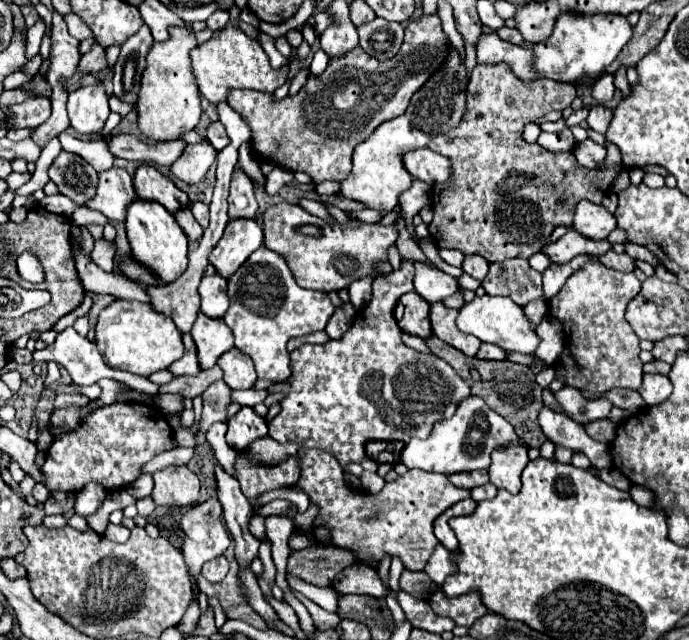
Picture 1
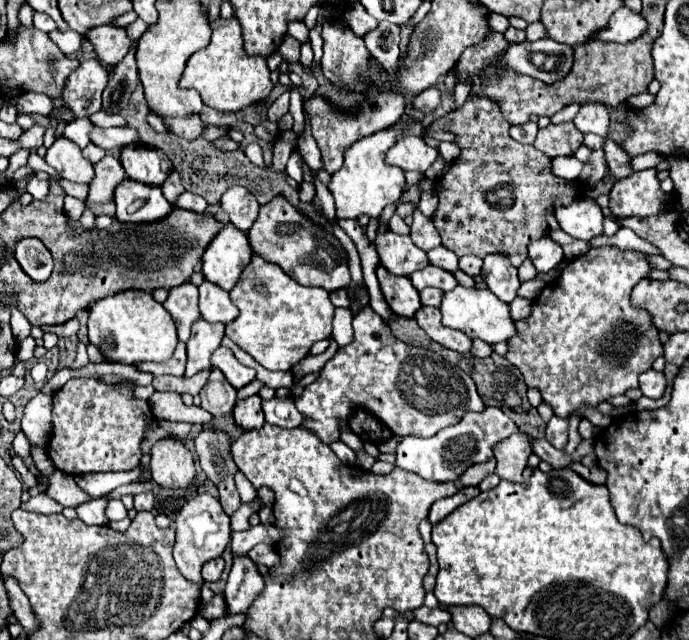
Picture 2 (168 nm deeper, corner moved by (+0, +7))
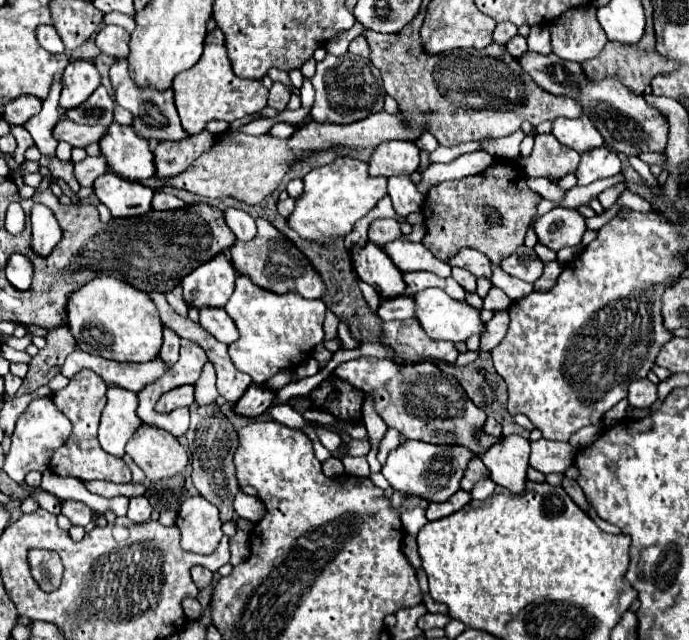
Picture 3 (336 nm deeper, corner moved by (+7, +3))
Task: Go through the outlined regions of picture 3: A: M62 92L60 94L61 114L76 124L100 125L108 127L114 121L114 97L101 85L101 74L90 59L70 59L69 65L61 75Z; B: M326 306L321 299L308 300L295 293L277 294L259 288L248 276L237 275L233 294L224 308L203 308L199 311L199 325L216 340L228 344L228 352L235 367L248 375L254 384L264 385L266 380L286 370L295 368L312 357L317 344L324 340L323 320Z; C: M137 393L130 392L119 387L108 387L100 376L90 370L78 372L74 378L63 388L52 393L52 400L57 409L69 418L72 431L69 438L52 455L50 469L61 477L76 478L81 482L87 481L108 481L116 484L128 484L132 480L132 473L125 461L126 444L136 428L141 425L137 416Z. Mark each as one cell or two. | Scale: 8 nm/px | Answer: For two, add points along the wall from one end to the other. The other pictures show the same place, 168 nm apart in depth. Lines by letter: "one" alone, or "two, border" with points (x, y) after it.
A: two, border (100, 84), (83, 102), (74, 107), (61, 110)
B: two, border (224, 308), (239, 334), (228, 345)
C: two, border (108, 387), (105, 393), (106, 403), (98, 423), (97, 439), (108, 453), (122, 458)

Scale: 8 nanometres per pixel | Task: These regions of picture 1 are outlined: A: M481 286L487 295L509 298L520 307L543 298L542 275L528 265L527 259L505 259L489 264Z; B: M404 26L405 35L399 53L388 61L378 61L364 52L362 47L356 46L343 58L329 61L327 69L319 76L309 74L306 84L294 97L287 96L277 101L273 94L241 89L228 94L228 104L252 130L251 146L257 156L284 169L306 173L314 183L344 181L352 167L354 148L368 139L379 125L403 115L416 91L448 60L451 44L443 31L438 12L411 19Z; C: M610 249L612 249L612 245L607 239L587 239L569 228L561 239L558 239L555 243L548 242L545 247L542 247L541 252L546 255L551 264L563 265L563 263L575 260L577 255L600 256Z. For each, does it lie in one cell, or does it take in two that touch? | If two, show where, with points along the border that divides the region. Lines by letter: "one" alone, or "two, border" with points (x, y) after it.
A: one
B: one
C: one

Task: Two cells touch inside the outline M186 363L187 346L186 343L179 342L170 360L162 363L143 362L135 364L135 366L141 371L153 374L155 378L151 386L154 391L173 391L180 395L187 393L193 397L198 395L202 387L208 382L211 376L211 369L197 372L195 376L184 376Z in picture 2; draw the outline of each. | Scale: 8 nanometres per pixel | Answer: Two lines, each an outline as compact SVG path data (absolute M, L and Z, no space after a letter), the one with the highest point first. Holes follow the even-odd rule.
M179 342L176 351L173 352L170 360L162 363L157 362L143 362L135 364L135 366L144 372L150 372L154 377L171 375L183 376L187 363L187 346L186 343Z
M204 369L201 372L197 372L195 376L171 376L163 375L154 378L151 386L154 391L173 391L177 394L191 394L191 396L196 396L201 392L202 387L208 382L211 376L211 369Z

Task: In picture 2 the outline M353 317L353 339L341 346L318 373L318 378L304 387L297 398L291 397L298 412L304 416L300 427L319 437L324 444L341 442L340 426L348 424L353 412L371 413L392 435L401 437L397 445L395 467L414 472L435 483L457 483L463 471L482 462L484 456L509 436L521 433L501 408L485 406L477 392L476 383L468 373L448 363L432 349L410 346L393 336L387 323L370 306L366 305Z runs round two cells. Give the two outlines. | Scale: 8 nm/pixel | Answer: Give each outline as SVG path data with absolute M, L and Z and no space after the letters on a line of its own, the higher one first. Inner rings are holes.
M366 305L353 317L353 339L341 346L318 373L318 378L304 387L297 398L291 397L298 412L304 416L300 427L319 437L324 444L341 442L340 426L348 424L353 412L362 410L371 413L381 424L389 428L392 435L399 437L416 436L430 438L439 430L457 424L466 411L485 410L482 397L477 392L476 383L468 373L458 366L448 363L432 349L410 346L393 336L387 323L370 306Z
M485 406L485 410L480 412L466 411L457 424L439 430L430 438L401 437L395 451L394 464L395 467L414 472L435 483L457 483L460 476L463 476L463 471L477 464L476 462L482 462L484 456L488 456L488 452L493 450L497 444L517 433L521 431L516 423L501 412L501 408Z

